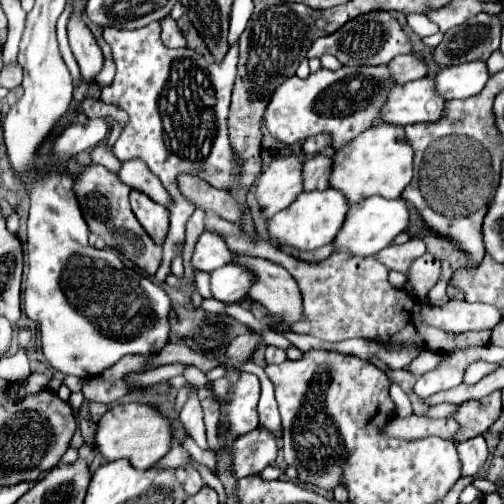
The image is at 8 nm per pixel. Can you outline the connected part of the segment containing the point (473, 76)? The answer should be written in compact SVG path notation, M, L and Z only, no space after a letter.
M466 62L454 68L440 68L434 76L436 92L444 100L468 98L478 94L488 80L488 70L484 62Z

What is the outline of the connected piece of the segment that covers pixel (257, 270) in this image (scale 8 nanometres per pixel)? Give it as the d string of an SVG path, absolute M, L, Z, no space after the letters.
M234 254L232 264L252 272L252 286L246 292L250 300L266 306L268 312L274 318L280 318L284 324L302 318L302 294L298 284L280 264L244 254Z

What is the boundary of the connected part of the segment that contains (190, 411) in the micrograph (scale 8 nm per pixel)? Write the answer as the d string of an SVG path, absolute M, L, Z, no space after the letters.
M192 392L188 396L188 402L182 408L182 412L180 412L180 422L184 424L186 432L196 440L196 444L202 450L208 450L208 444L206 444L206 428L204 428L204 420L202 420L202 406L200 406L200 400L198 400L196 392Z

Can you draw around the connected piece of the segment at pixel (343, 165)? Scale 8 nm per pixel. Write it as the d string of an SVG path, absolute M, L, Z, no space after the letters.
M376 126L362 132L334 154L330 188L340 190L348 204L380 194L384 198L400 198L402 190L412 180L412 150L406 142L402 126Z

